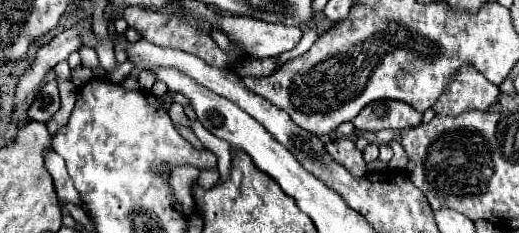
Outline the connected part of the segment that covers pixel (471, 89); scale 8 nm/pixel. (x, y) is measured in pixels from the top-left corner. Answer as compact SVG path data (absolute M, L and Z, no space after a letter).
M463 64L451 76L451 84L433 104L433 110L435 116L457 116L465 110L489 110L499 94L499 86L491 84L471 64Z

